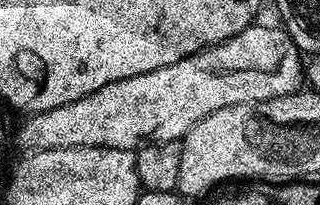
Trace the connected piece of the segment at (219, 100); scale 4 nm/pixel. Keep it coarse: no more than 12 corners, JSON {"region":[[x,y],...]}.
{"region":[[251,25],[30,114],[25,153],[133,151],[292,95],[302,52]]}

